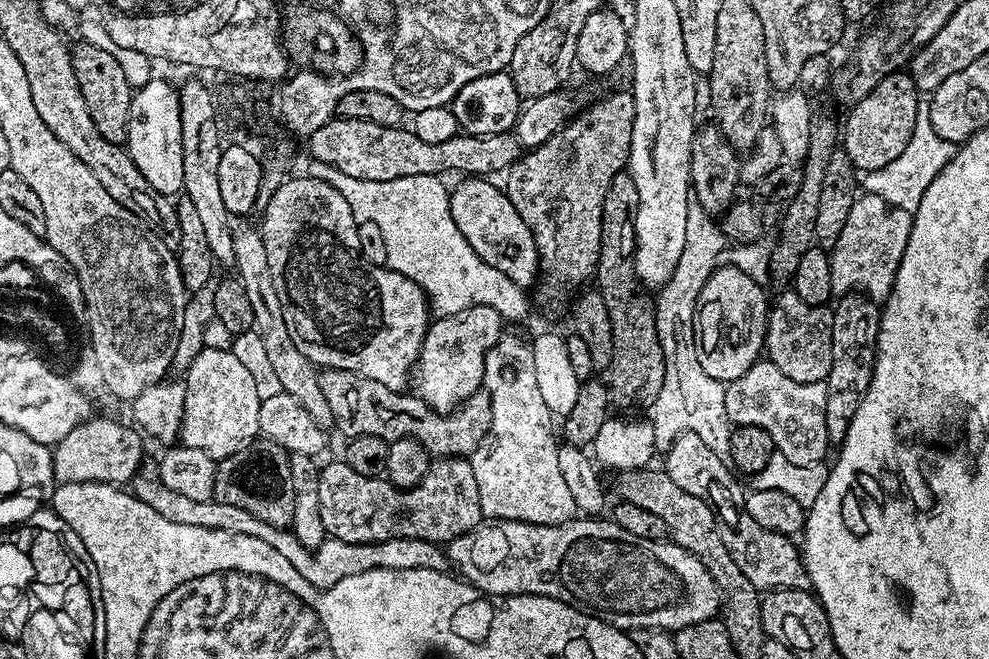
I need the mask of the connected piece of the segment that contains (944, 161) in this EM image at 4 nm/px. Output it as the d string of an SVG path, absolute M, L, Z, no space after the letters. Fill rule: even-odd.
M917 123L916 133L910 138L906 150L902 150L902 154L898 154L898 158L894 158L890 166L882 166L882 170L867 173L862 180L863 187L865 184L868 187L865 189L871 195L880 196L887 204L893 204L902 210L915 213L930 182L934 182L937 174L952 161L953 151L953 144L938 138L938 134L934 134L934 130L928 123Z

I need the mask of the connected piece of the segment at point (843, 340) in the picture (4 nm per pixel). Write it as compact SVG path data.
M859 291L849 292L835 301L832 314L832 345L834 354L830 362L826 394L826 430L833 445L843 444L850 430L850 422L866 394L874 366L876 365L876 343L880 329L881 307L877 301Z

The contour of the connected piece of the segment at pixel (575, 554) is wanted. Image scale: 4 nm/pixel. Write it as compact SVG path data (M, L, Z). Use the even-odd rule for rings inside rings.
M573 518L564 524L524 523L521 520L483 521L475 530L449 541L446 556L461 571L463 579L484 595L542 596L597 615L615 628L660 629L675 632L695 622L715 619L724 599L710 570L682 546L663 540L636 538L608 518Z

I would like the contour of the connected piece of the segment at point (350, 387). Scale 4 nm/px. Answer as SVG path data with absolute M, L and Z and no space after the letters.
M330 368L319 373L322 393L333 414L334 428L344 438L374 434L386 441L417 439L432 458L441 456L471 457L487 432L492 430L492 403L487 392L476 392L454 412L439 412L407 391L395 392L382 382L374 382L354 372Z

